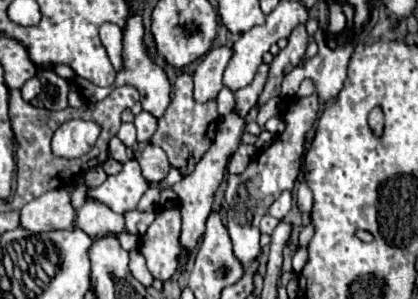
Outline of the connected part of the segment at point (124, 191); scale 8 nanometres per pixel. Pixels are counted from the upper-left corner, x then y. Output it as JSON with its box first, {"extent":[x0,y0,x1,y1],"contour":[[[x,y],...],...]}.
{"extent":[88,160,148,214],"contour":[[[130,160],[126,162],[124,170],[120,174],[108,176],[106,182],[98,188],[88,188],[88,198],[98,198],[104,206],[110,206],[110,210],[124,214],[126,210],[134,210],[140,196],[148,190],[148,182],[140,174],[138,162]]]}

